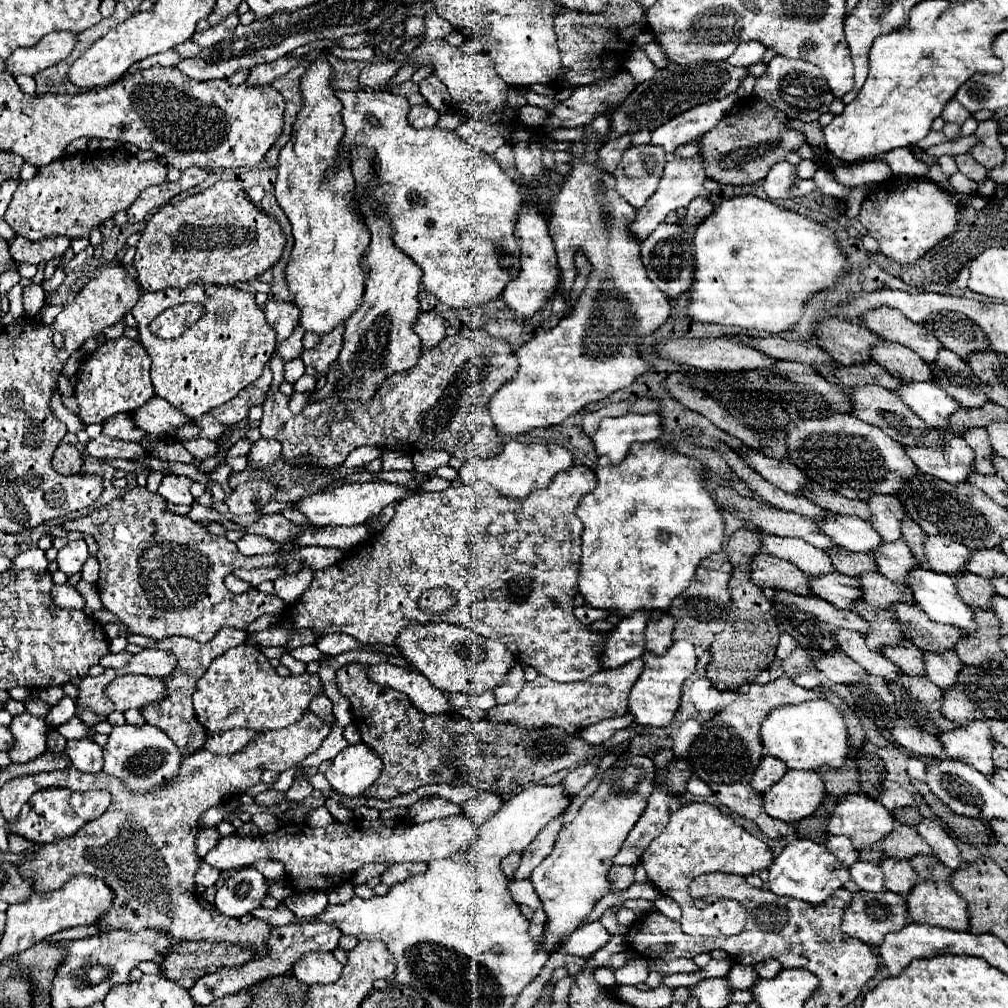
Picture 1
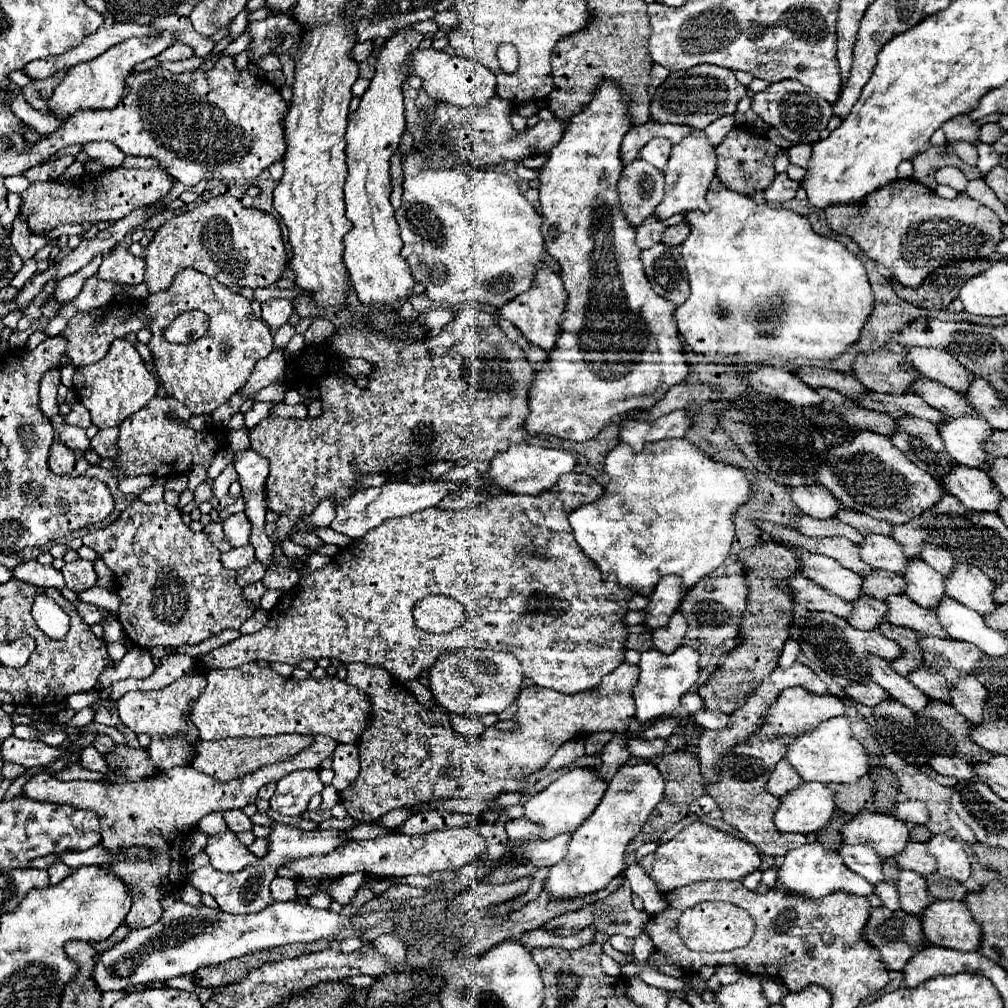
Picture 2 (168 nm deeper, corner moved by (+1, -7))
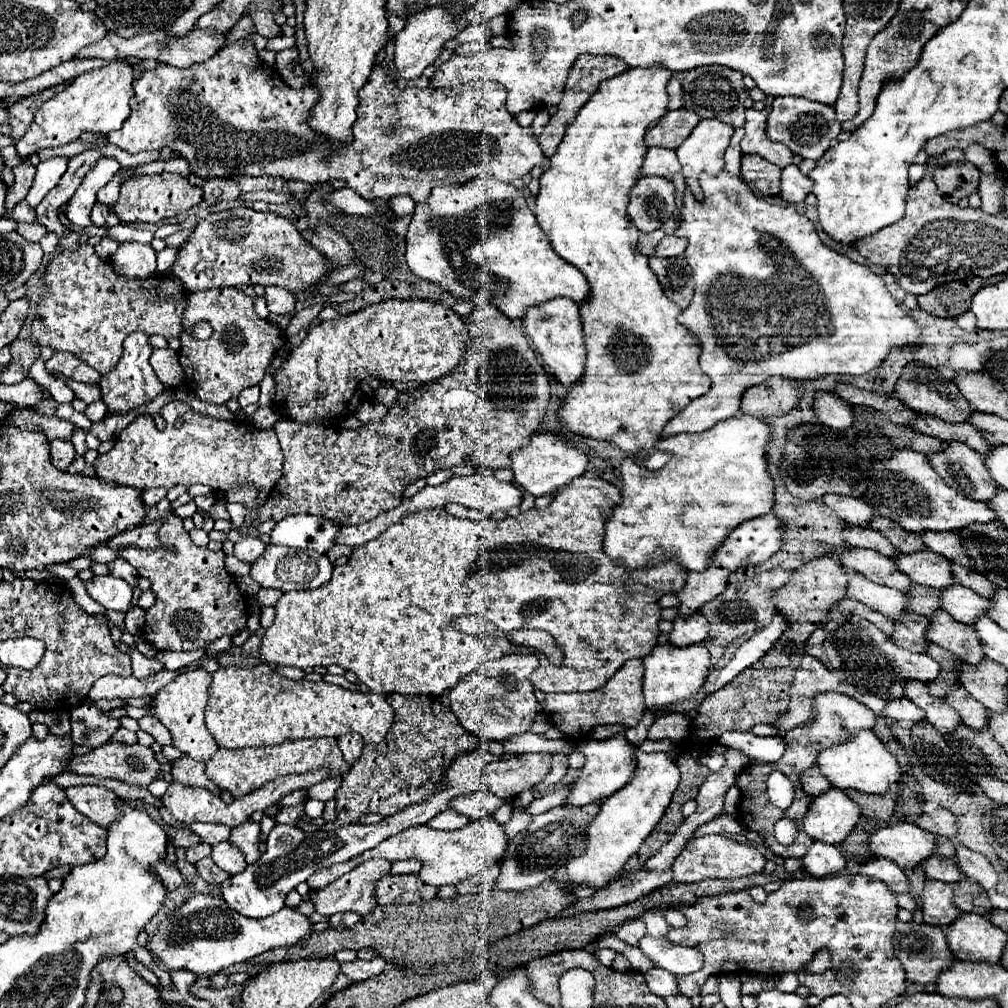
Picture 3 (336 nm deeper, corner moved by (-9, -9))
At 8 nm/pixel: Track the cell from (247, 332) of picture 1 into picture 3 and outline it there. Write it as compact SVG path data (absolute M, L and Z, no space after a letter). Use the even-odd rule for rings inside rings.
M211 288L203 292L193 292L183 316L183 326L185 326L185 332L181 336L179 362L185 370L187 386L197 398L213 402L213 404L225 404L227 400L237 398L241 390L259 384L263 380L263 374L271 358L285 346L285 334L277 326L273 326L269 320L259 318L257 312L253 310L253 300L247 294L243 294L239 288ZM199 318L207 320L213 328L213 334L207 340L195 340L191 336L191 326L197 324Z

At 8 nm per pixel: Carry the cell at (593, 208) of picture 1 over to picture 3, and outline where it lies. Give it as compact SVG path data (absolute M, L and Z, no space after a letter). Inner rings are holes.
M639 66L627 68L611 80L603 80L599 90L589 98L589 102L579 110L575 122L567 128L557 154L551 158L547 172L541 176L541 190L535 208L539 226L547 234L553 250L563 260L577 266L591 284L589 300L579 306L587 348L585 378L591 380L581 378L581 382L569 390L567 402L561 404L557 416L561 424L567 424L575 434L617 444L629 458L635 458L635 462L643 464L647 470L659 470L671 458L671 452L657 448L659 434L665 424L691 400L707 394L711 388L709 376L699 368L699 340L677 322L681 308L665 296L659 280L649 268L649 258L637 250L639 230L631 224L625 212L629 190L639 180L647 154L643 136L653 122L667 114L667 84L673 76L675 72L665 66Z

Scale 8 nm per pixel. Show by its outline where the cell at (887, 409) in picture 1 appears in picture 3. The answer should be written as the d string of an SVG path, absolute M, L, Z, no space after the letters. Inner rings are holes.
M945 442L943 452L931 454L929 462L953 490L971 500L989 502L997 494L999 486L987 472L983 456L961 442Z

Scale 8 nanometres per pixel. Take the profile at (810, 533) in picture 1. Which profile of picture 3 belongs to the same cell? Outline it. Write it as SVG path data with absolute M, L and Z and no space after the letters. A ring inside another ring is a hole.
M849 548L849 550L839 550L837 554L833 554L833 558L839 560L847 570L863 574L875 584L891 586L901 592L907 592L913 586L911 580L895 566L895 562L879 554L877 550Z

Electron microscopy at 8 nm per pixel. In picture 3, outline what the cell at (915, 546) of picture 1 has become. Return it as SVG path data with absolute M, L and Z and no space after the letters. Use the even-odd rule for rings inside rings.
M953 562L953 576L955 576L957 584L971 588L973 592L979 592L979 596L985 596L985 598L993 598L993 594L997 590L997 586L993 582L989 582L983 574L967 570L965 566L955 564L955 562Z

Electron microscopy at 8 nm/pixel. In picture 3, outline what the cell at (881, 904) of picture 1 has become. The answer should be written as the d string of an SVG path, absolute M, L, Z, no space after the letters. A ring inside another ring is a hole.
M897 922L897 932L893 936L893 946L895 954L901 960L907 980L917 982L917 984L935 984L937 974L941 970L951 968L955 956L951 954L951 948L947 946L947 938L939 926L929 926L929 924L915 924L915 922Z

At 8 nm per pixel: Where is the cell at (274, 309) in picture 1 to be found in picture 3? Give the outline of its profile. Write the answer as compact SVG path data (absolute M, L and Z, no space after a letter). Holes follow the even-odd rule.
M267 286L265 288L265 300L271 314L289 314L295 304L293 292L281 288L281 286Z

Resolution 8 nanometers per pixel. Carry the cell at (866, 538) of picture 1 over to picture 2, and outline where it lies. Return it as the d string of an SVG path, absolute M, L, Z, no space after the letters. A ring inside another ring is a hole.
M867 534L865 540L857 544L857 548L861 548L861 558L873 568L881 568L895 574L901 574L905 570L907 556L901 552L901 546L889 536Z

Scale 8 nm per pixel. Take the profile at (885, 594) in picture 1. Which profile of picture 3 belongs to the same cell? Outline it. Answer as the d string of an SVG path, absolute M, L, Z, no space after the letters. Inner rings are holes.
M939 610L931 618L931 628L927 632L929 642L957 654L967 664L979 664L985 654L979 646L979 634L967 624L953 620L945 610Z

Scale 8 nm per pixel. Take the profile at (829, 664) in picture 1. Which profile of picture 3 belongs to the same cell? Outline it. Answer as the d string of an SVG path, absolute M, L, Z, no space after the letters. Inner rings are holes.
M907 698L887 702L887 708L885 708L883 716L891 722L901 722L901 724L911 724L911 726L919 724L919 722L925 722L923 710L919 710L919 706L915 706Z

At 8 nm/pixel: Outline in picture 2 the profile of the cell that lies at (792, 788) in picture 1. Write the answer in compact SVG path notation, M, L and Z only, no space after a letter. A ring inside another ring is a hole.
M803 782L781 798L773 822L781 832L811 834L821 830L833 812L833 792L821 782Z

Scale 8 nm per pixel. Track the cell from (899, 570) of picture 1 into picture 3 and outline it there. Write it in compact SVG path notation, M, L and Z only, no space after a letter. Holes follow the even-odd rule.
M955 584L947 590L941 590L941 606L949 612L957 622L975 626L975 618L981 618L989 612L991 604L987 598L975 594L973 590Z

